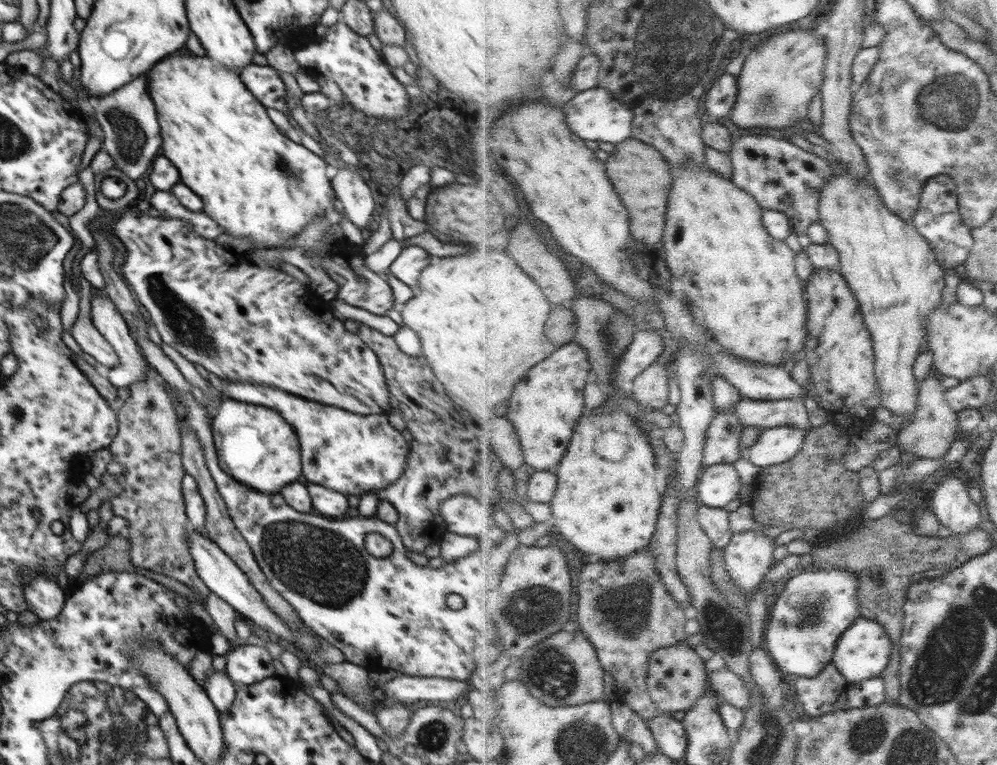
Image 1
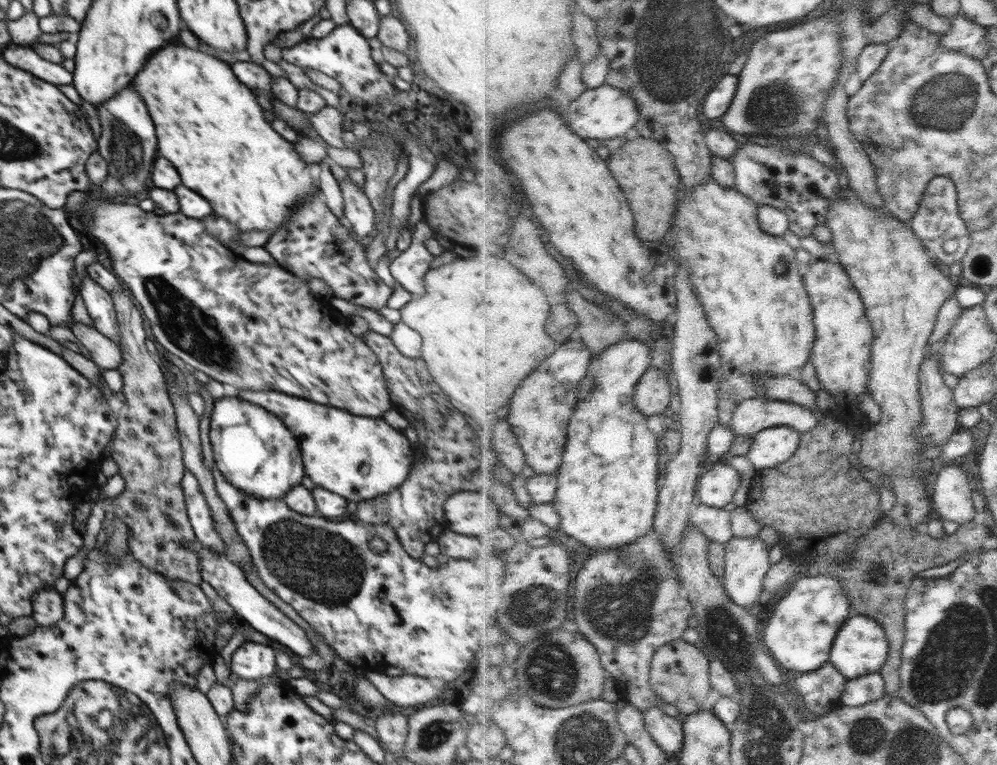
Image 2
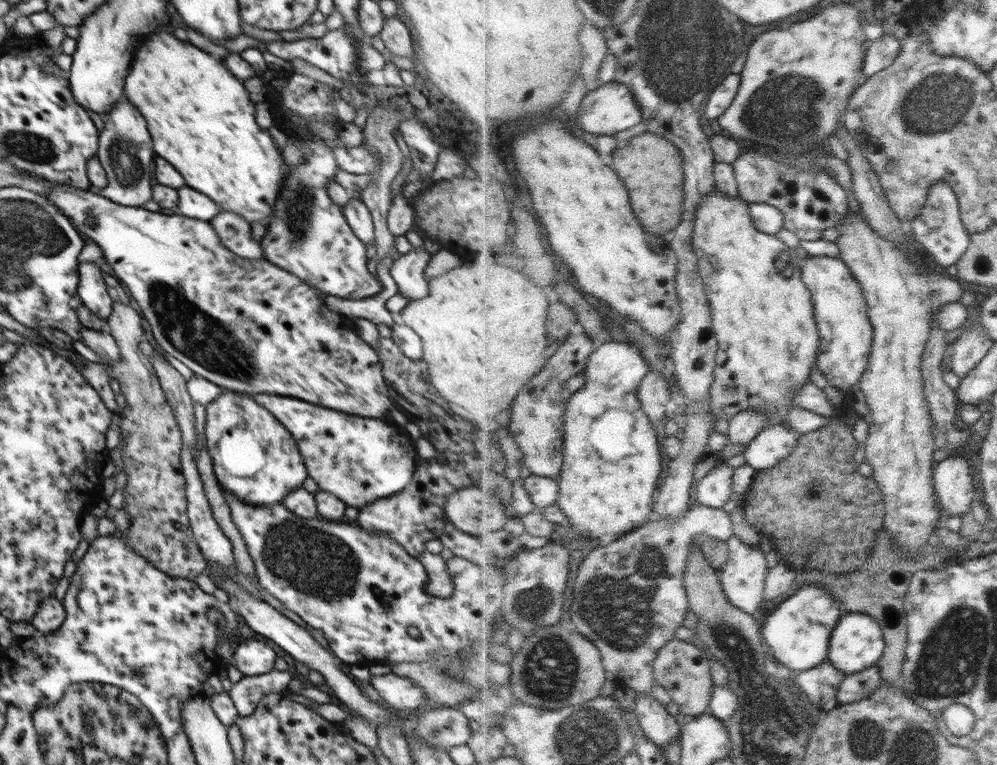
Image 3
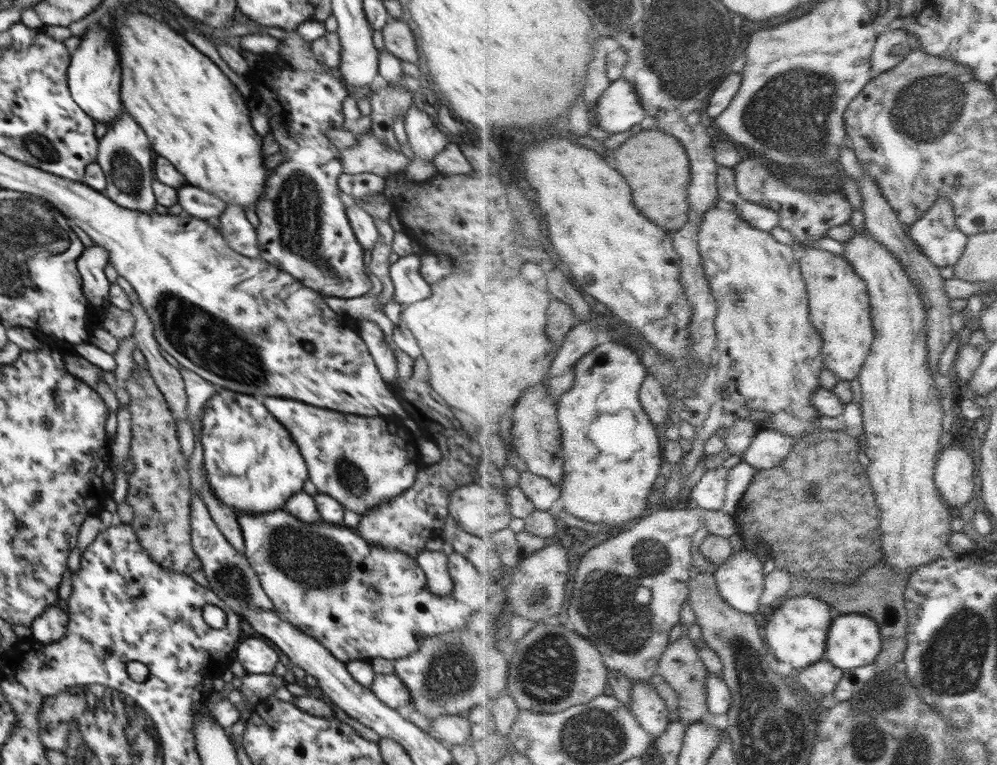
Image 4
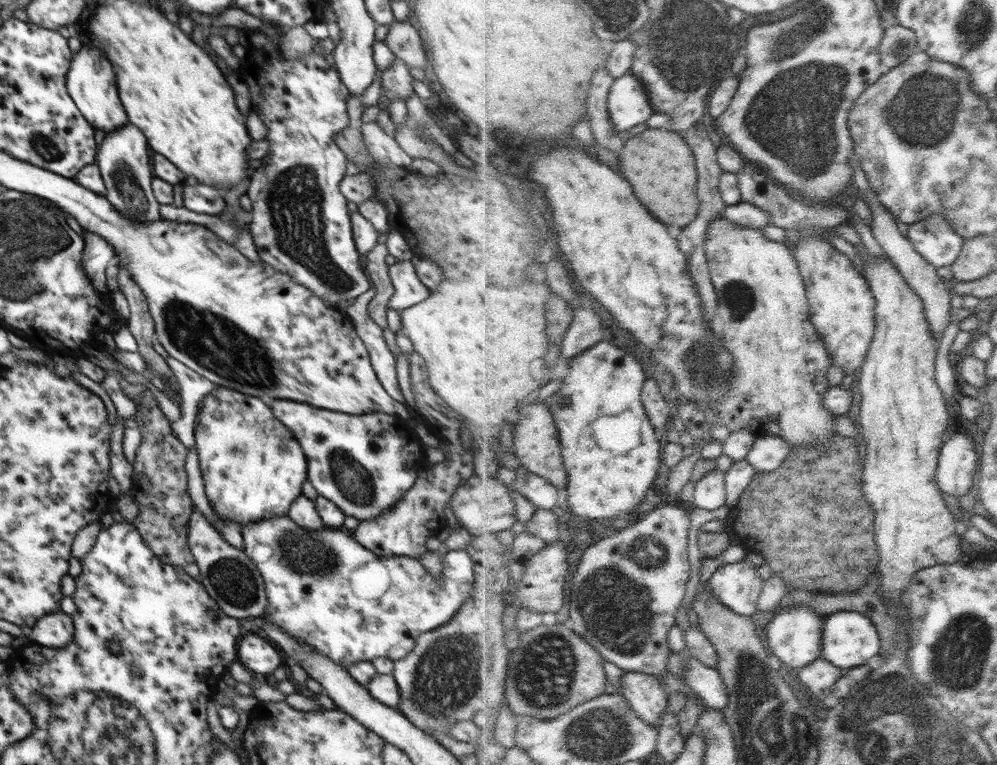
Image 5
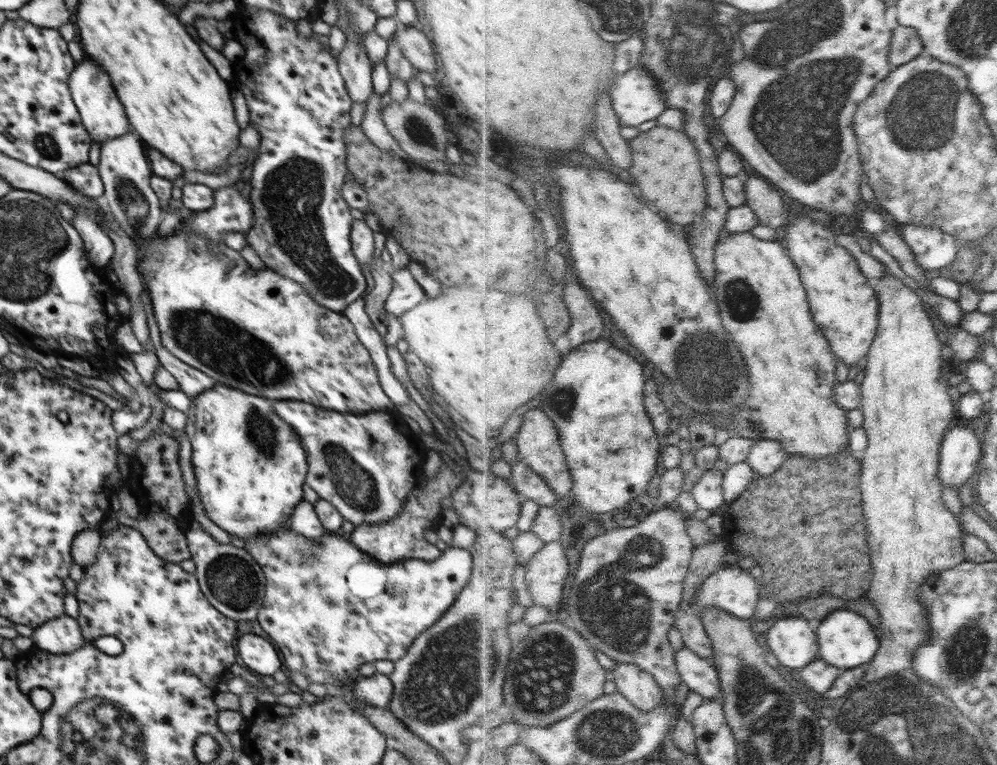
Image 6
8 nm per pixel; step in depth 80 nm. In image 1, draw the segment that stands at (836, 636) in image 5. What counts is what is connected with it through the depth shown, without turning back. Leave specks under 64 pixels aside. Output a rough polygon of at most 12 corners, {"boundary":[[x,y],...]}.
{"boundary":[[876,620],[841,636],[834,663],[850,683],[881,676],[895,644]]}

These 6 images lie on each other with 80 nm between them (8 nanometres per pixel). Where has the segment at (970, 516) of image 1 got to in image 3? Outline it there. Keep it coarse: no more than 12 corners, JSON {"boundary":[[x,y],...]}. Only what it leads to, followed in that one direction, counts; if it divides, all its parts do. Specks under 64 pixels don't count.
{"boundary":[[964,457],[940,461],[935,494],[945,516],[966,515],[974,484]]}

